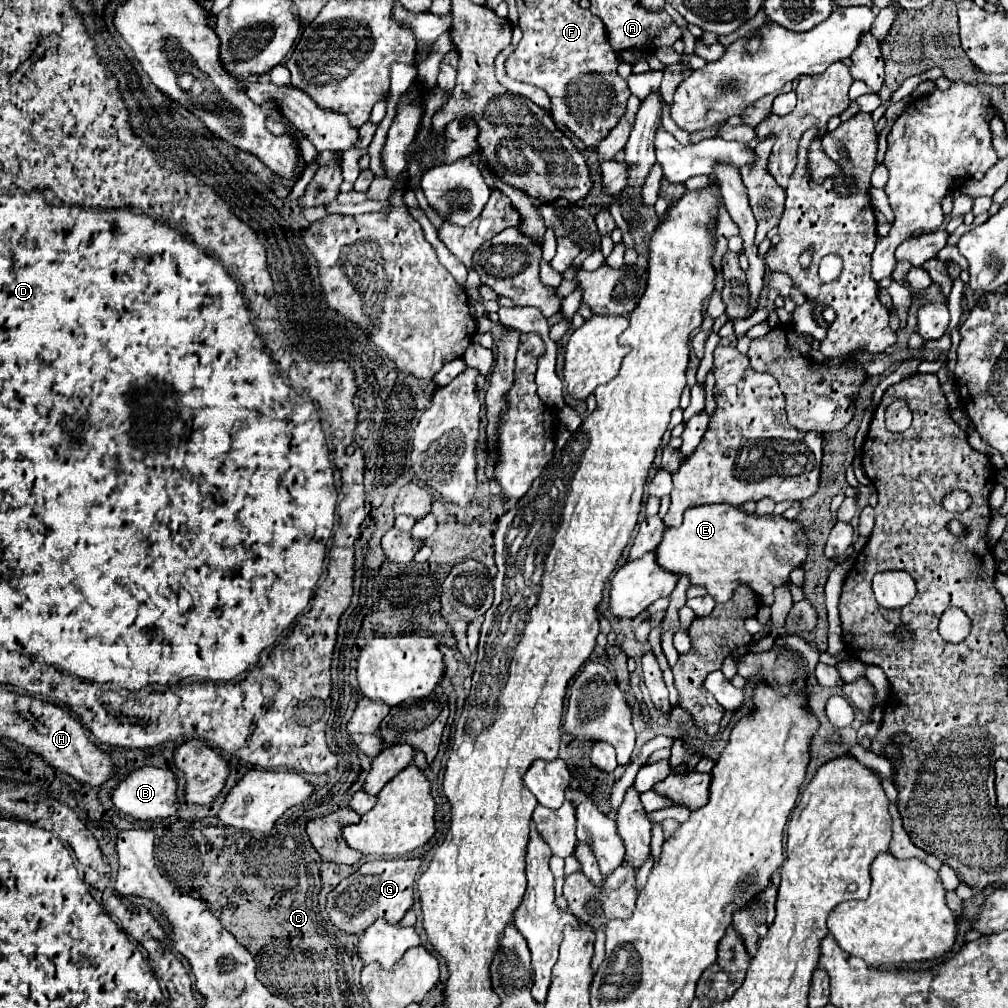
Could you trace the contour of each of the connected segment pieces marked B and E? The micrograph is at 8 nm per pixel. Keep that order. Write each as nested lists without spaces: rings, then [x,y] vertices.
[[[141,768],[131,772],[115,790],[113,790],[113,804],[137,818],[137,820],[161,820],[161,818],[169,818],[179,810],[179,802],[177,802],[177,778],[169,768]]]
[[[717,504],[717,506],[695,506],[685,512],[685,520],[679,528],[667,528],[663,540],[657,548],[657,562],[679,576],[689,576],[691,584],[705,586],[709,596],[717,602],[727,602],[737,586],[747,584],[751,586],[763,600],[765,606],[773,602],[773,590],[789,580],[791,570],[799,568],[807,558],[807,536],[805,528],[783,516],[755,516],[745,514],[741,508]]]

